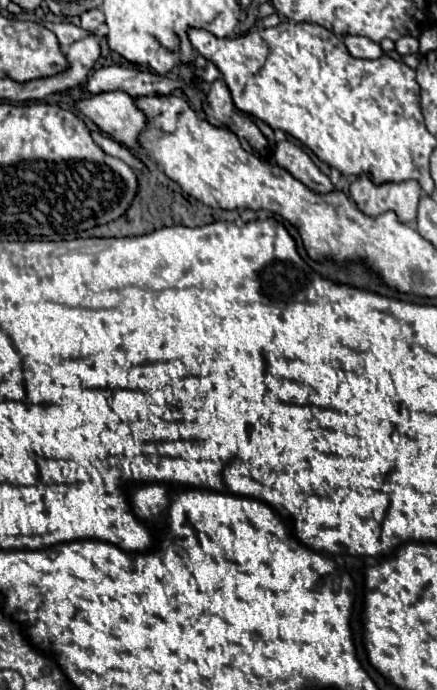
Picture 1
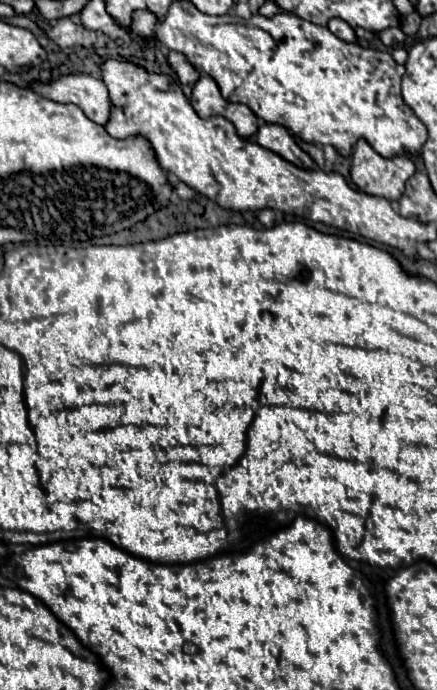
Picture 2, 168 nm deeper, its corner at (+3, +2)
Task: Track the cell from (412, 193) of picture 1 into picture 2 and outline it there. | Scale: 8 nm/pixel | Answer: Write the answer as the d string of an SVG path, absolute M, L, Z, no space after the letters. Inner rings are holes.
M357 140L353 148L353 182L367 194L397 200L403 194L403 184L415 174L415 164L409 156L399 154L393 158L379 156L367 140Z

